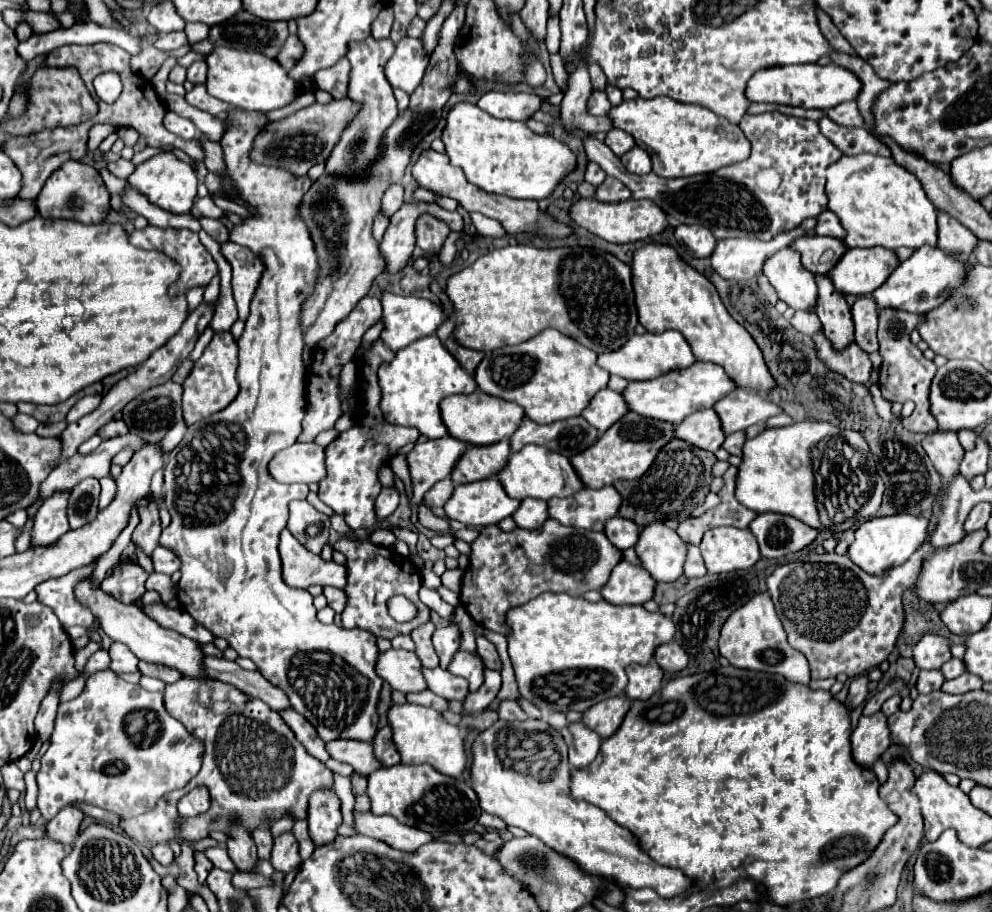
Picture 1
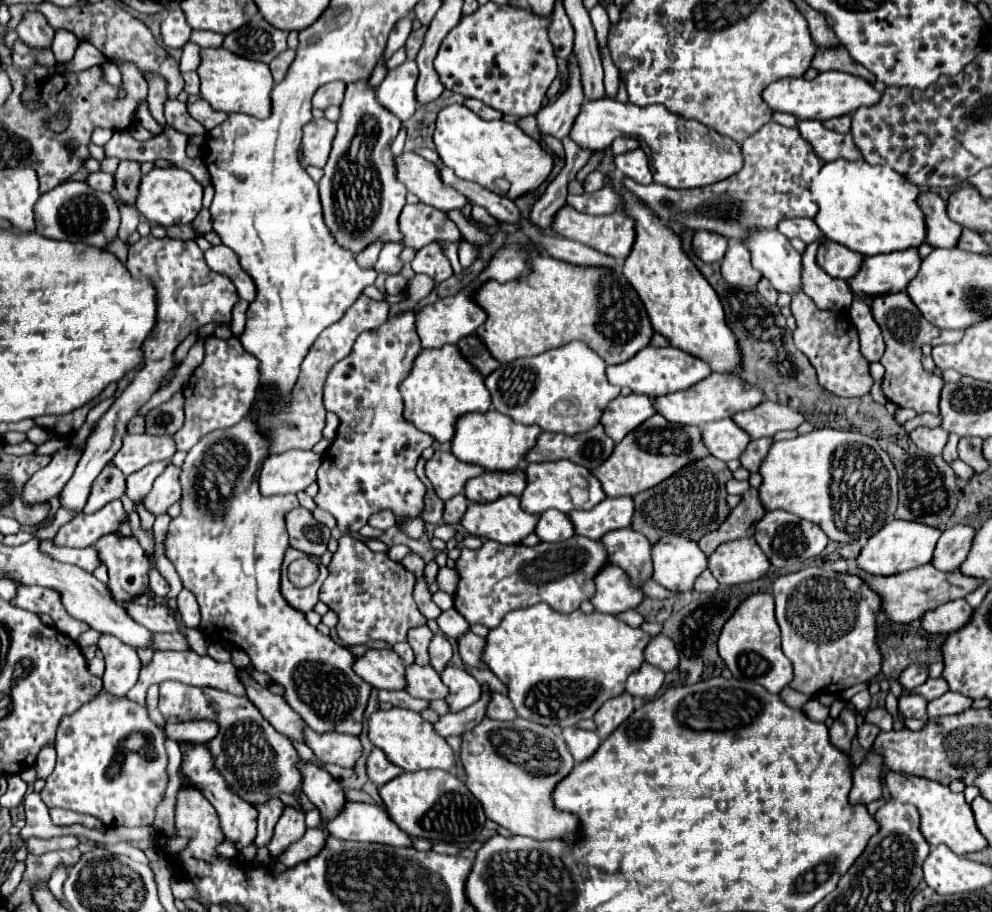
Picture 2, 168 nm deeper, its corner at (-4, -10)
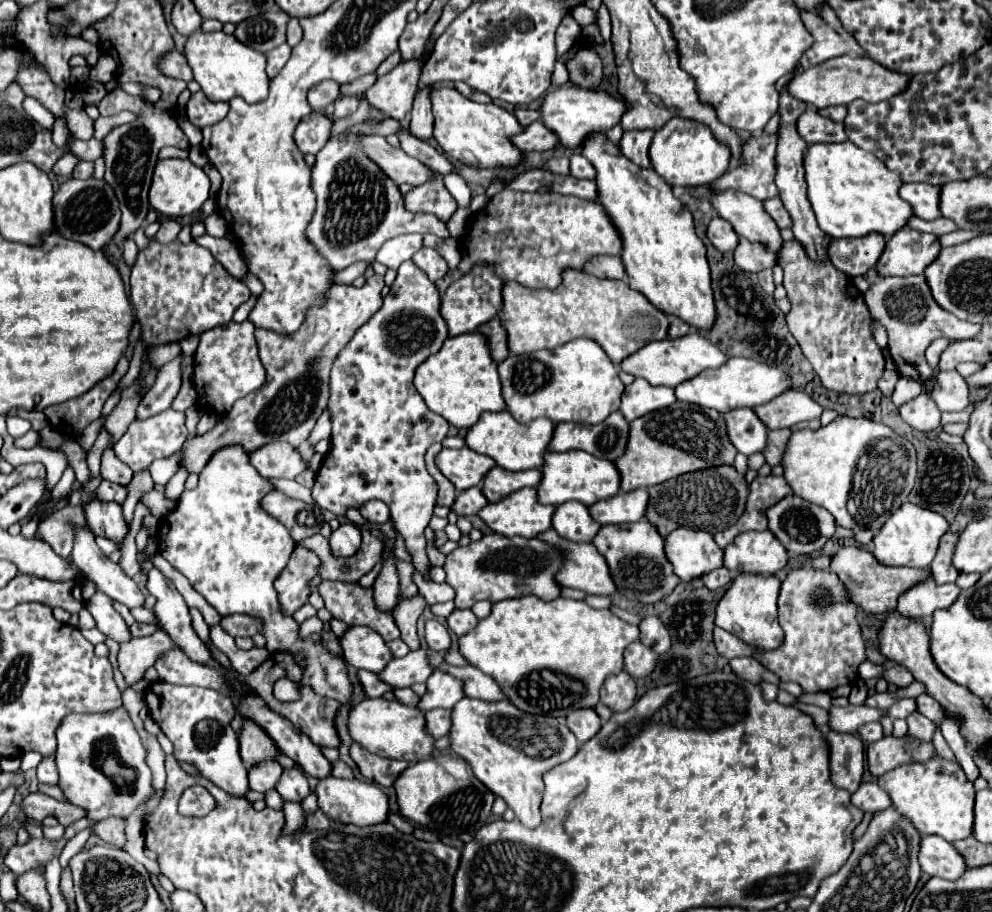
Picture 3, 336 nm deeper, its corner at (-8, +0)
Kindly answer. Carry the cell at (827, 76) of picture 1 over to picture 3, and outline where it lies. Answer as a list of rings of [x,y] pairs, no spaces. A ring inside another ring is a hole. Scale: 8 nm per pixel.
[[[838,56],[830,58],[818,66],[806,68],[806,72],[800,72],[796,80],[788,82],[788,88],[792,88],[792,96],[796,100],[804,100],[806,104],[814,108],[826,108],[826,106],[840,106],[850,104],[852,100],[864,100],[864,102],[882,102],[898,92],[902,92],[912,76],[904,76],[898,72],[892,72],[888,68],[882,68],[880,64],[868,60],[866,56],[850,58],[850,56]]]

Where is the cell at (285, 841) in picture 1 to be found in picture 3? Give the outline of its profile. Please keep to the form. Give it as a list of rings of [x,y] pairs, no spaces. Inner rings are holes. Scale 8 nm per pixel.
[[[290,768],[290,770],[284,770],[280,782],[276,784],[276,792],[286,802],[302,802],[310,794],[310,786],[302,770]]]

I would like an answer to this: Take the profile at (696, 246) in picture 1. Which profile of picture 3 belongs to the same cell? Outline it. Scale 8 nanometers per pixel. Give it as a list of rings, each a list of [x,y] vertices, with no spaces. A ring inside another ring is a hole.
[[[714,218],[708,224],[706,236],[714,244],[714,248],[718,248],[720,252],[732,252],[738,244],[738,236],[736,236],[734,228],[724,218]]]

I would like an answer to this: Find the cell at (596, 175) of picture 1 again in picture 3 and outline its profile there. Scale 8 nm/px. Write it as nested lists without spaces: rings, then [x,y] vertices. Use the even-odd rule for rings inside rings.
[[[574,154],[574,156],[570,158],[570,174],[572,174],[574,178],[594,180],[596,170],[594,170],[594,166],[592,166],[582,154]]]

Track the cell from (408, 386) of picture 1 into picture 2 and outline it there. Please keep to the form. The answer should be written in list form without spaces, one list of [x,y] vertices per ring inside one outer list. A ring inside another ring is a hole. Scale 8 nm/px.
[[[458,346],[422,350],[410,376],[400,384],[400,392],[404,398],[404,416],[438,442],[450,442],[454,438],[454,426],[460,416],[490,410],[490,394],[484,386],[484,376],[460,354]]]

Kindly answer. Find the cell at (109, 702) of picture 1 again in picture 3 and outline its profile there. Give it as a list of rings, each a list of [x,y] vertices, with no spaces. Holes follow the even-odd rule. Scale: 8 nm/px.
[[[120,706],[116,712],[104,714],[68,714],[58,732],[58,750],[56,750],[56,764],[58,764],[58,788],[64,792],[66,800],[88,810],[88,818],[104,820],[108,816],[128,818],[140,804],[144,804],[152,794],[152,770],[146,764],[146,746],[128,716],[126,708]],[[108,756],[114,756],[122,766],[132,768],[136,780],[132,788],[120,788],[116,780],[102,772],[102,764]]]

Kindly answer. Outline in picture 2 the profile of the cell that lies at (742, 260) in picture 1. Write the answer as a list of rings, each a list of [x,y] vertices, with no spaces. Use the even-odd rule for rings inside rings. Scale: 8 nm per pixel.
[[[730,240],[728,252],[722,260],[722,276],[732,286],[756,286],[762,278],[762,274],[750,264],[748,248],[736,240]]]

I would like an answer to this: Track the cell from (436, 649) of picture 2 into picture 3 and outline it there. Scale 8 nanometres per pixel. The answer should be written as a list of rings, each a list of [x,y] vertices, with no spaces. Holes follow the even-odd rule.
[[[426,620],[426,644],[436,652],[448,652],[450,648],[448,628],[438,620]]]

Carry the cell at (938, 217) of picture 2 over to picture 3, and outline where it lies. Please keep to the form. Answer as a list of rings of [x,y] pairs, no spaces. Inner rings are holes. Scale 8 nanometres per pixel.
[[[912,182],[900,188],[900,196],[912,204],[914,214],[922,220],[936,220],[940,218],[940,186]]]

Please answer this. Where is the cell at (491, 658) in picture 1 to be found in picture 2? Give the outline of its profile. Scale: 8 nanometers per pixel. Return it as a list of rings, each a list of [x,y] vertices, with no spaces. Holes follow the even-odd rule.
[[[464,632],[460,638],[458,638],[458,652],[464,660],[466,666],[478,666],[478,668],[486,668],[482,662],[480,662],[480,650],[484,648],[484,638],[472,634],[472,632]]]

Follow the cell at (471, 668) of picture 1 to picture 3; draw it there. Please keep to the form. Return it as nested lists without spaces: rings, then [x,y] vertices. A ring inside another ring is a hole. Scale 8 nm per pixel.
[[[434,670],[428,678],[428,692],[420,698],[422,710],[434,710],[434,708],[454,708],[456,702],[464,698],[464,692],[460,688],[460,680],[450,676],[448,672]]]

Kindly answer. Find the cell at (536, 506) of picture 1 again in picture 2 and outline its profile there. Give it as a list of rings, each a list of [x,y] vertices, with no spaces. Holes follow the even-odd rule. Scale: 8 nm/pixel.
[[[546,510],[540,516],[536,534],[540,536],[542,542],[562,542],[574,538],[576,530],[568,514],[560,514],[558,510]]]

